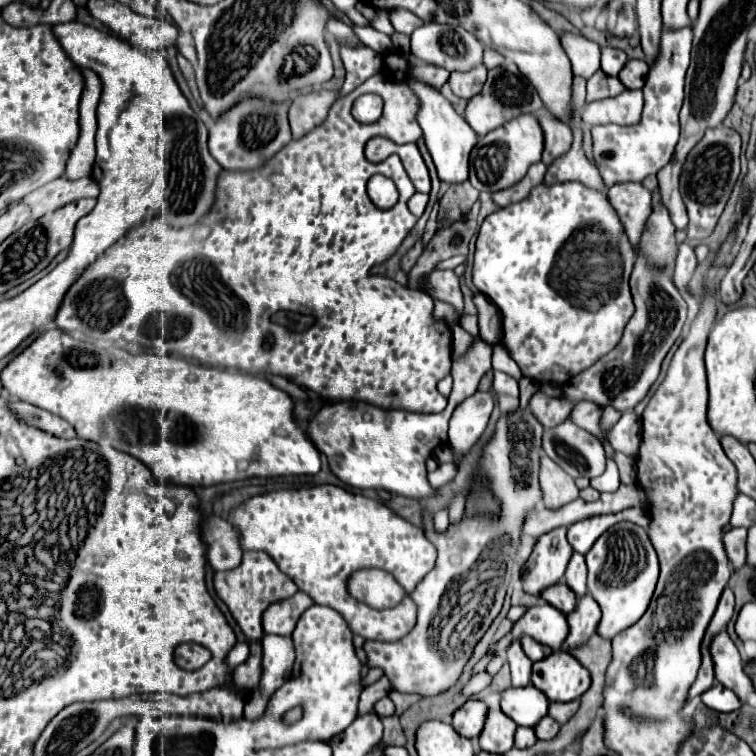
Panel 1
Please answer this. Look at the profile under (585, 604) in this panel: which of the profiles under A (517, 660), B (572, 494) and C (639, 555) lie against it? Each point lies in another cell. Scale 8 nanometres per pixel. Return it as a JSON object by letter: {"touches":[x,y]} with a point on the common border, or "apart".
{"A":"apart","B":"apart","C":{"touches":[599,608]}}

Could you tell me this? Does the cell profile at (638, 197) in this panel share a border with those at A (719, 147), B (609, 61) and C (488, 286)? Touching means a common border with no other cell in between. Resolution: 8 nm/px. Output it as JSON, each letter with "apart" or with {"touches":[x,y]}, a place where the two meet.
{"A":"apart","B":"apart","C":{"touches":[619,220]}}

